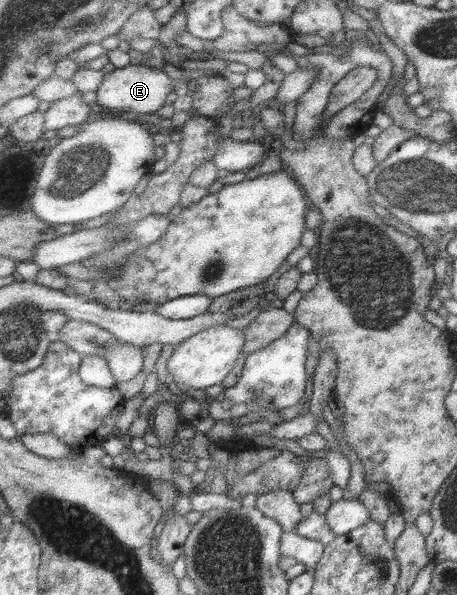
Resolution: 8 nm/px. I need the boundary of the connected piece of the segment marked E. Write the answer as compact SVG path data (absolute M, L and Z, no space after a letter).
M129 64L123 68L116 68L104 76L104 81L97 90L96 103L118 115L121 112L155 113L165 104L165 96L172 92L175 87L175 83L171 78L160 69Z

